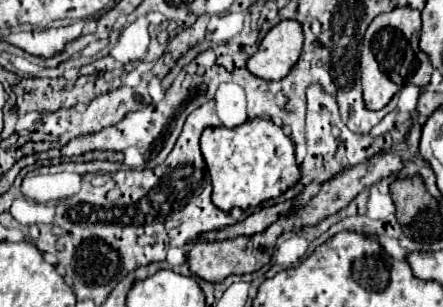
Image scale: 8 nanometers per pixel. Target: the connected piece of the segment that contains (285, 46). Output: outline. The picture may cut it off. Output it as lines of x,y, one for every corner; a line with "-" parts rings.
282,20
278,26
274,26
264,36
258,52
248,60
248,70
264,80
282,80
292,70
292,66
298,62
302,54
302,44
304,44
302,24
298,20

